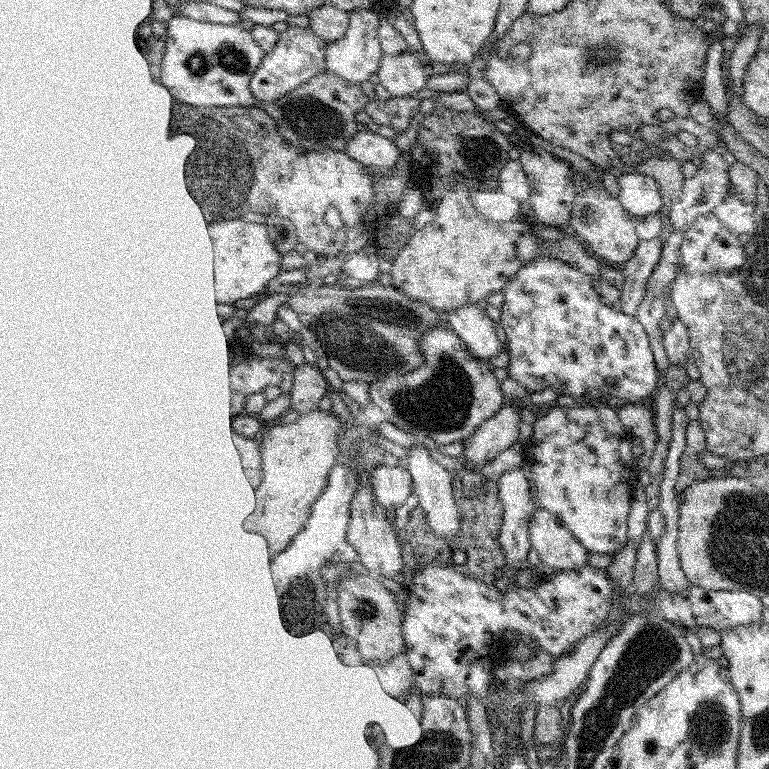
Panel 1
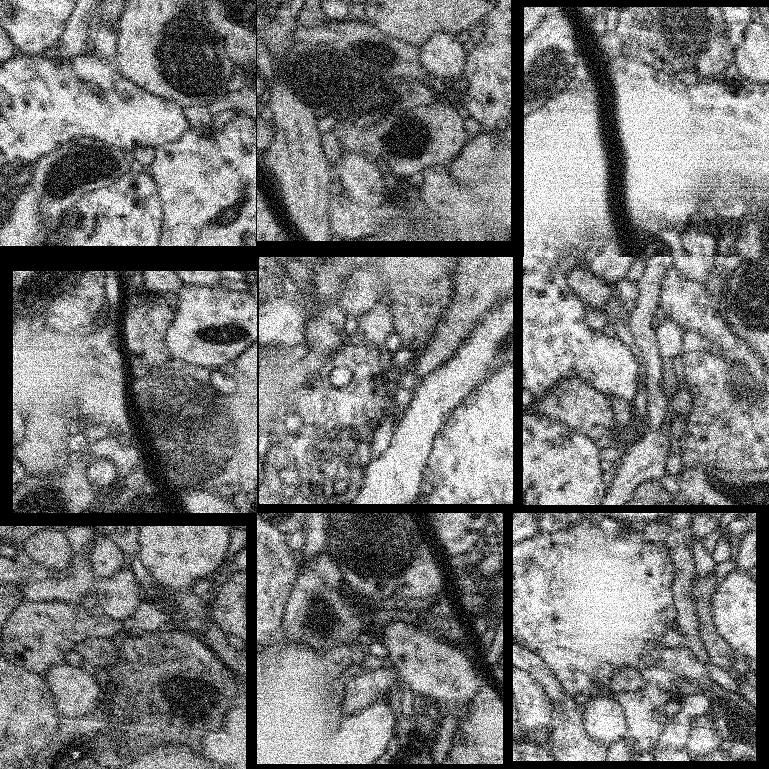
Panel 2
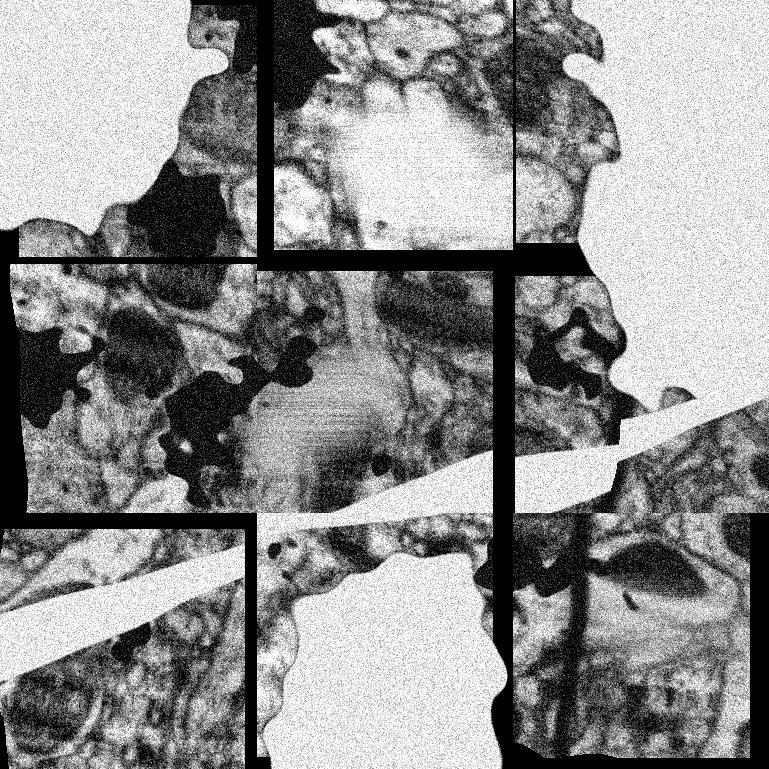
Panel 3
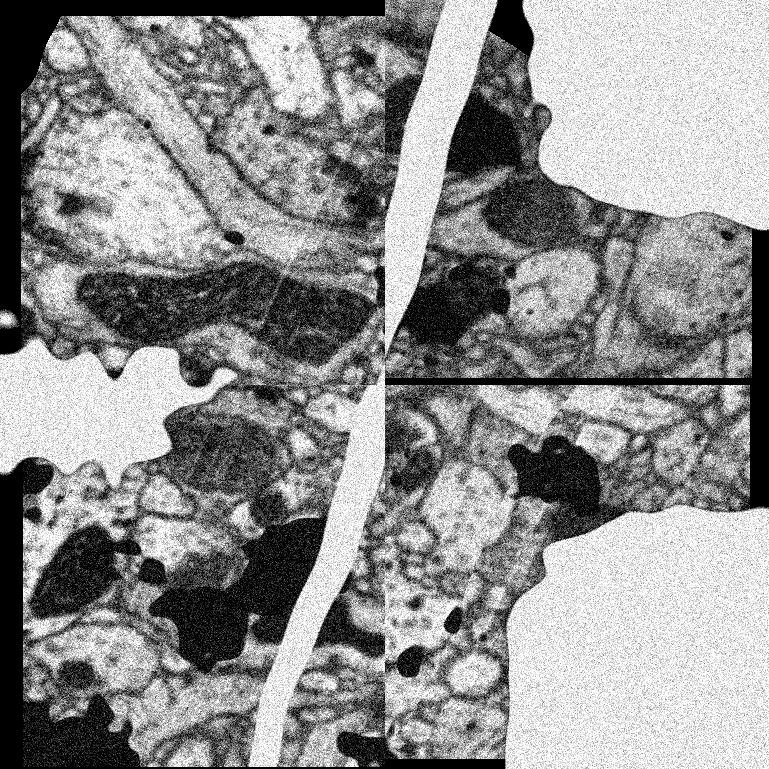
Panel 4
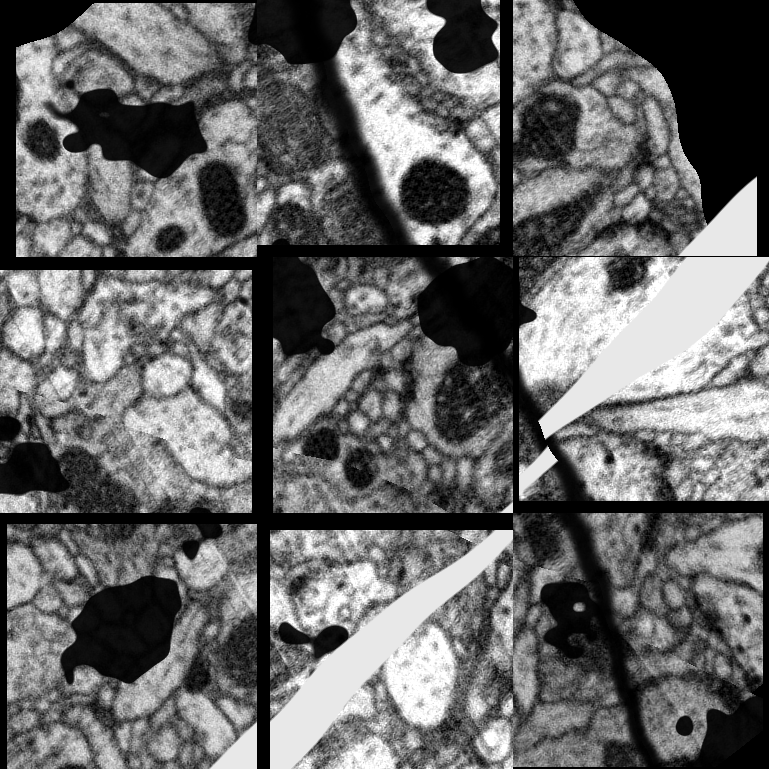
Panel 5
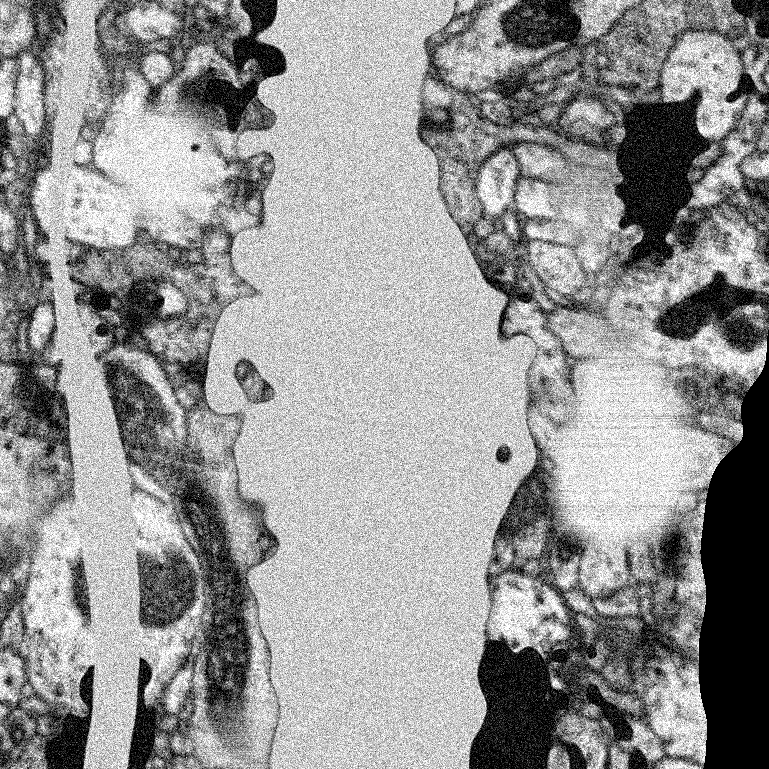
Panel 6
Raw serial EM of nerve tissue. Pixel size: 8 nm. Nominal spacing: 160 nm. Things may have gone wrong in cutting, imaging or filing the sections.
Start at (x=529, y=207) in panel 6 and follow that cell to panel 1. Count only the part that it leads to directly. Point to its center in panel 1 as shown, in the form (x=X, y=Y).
(x=640, y=196)

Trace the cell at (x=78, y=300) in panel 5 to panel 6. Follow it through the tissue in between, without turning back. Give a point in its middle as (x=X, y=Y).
(x=556, y=265)

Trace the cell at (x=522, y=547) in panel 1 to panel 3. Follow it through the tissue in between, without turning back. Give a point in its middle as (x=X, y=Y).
(x=578, y=424)

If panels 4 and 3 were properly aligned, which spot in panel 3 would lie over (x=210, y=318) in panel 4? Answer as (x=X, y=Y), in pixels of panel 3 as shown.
(x=384, y=548)

